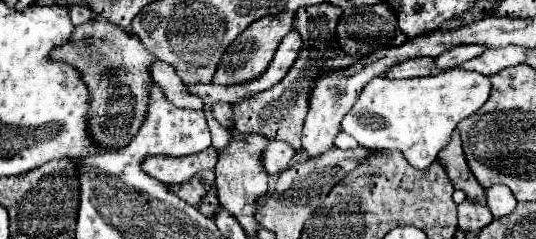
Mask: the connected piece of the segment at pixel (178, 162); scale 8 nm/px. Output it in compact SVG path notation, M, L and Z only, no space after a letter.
M207 147L205 151L187 155L187 157L169 157L169 155L153 155L143 161L143 169L159 179L165 185L177 185L189 181L197 171L213 169L217 163L217 151Z

